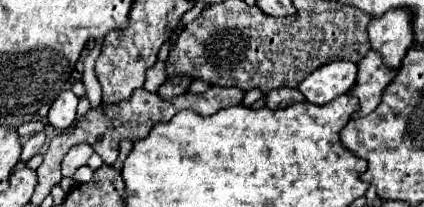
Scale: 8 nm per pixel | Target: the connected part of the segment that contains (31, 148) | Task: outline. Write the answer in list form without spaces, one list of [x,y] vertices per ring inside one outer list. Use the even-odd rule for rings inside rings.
[[[44,131],[34,133],[34,135],[24,143],[24,147],[22,147],[22,161],[28,161],[28,159],[34,157],[36,153],[40,153],[40,149],[44,147],[44,141],[46,141]]]

